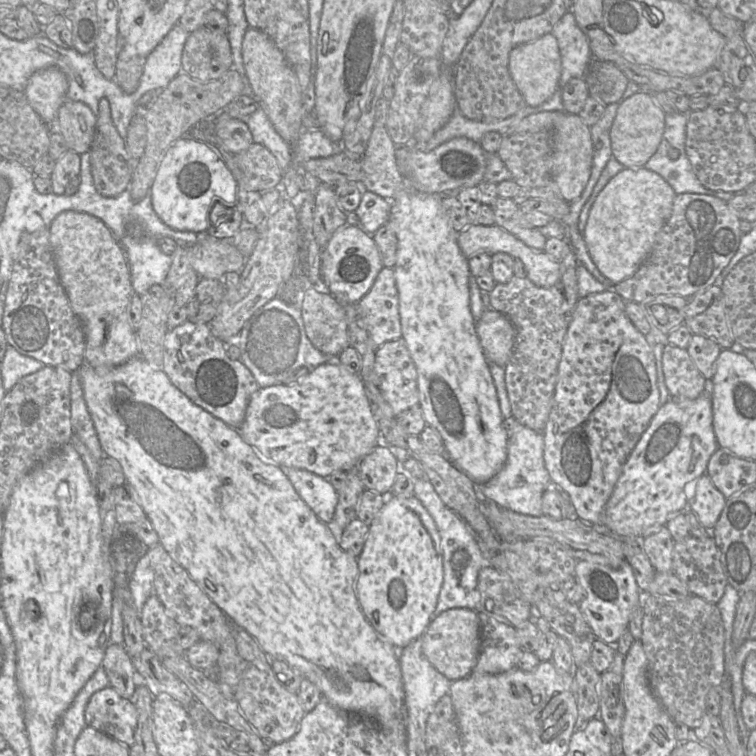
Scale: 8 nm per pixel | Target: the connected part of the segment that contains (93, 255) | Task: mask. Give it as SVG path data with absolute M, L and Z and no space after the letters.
M67 210L58 214L50 225L49 243L60 283L70 306L80 319L86 341L85 362L92 367L113 368L140 356L136 330L129 322L128 306L135 294L126 254L110 229L87 213Z

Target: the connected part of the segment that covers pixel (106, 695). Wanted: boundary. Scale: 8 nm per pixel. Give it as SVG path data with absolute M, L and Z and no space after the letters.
M107 687L94 693L85 710L86 725L107 734L127 747L134 744L138 712L133 700L121 697L115 689Z

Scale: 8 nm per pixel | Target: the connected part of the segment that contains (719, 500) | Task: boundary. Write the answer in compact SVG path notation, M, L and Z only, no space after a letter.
M705 473L696 482L693 499L689 502L688 509L695 513L705 528L711 531L719 519L726 500Z

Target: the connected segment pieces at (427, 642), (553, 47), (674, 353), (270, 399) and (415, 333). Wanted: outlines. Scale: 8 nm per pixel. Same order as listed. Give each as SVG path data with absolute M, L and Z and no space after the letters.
M452 608L430 622L422 635L422 652L428 661L450 681L467 677L475 668L480 652L481 626L478 612Z
M547 33L540 38L519 45L509 55L509 73L528 106L539 106L556 91L561 75L561 54L556 37Z
M666 344L662 370L670 397L675 400L693 400L709 390L709 381L697 369L687 349Z
M338 361L327 362L309 370L297 383L259 388L249 400L244 421L238 431L253 450L257 449L275 461L278 467L304 469L322 477L353 468L382 442L359 373L352 372Z
M411 188L404 189L391 201L389 223L397 238L396 262L393 267L395 284L399 299L399 316L401 324L401 337L405 341L408 352L415 364L417 371L417 386L419 392L419 405L423 418L428 426L436 429L444 443L445 454L450 461L462 472L464 472L475 484L482 484L493 478L503 467L507 459L508 436L502 426L503 417L501 415L496 388L489 370L479 338L475 329L475 321L470 310L469 278L471 276L468 258L466 258L458 244L457 234L449 224L437 194L417 192Z

